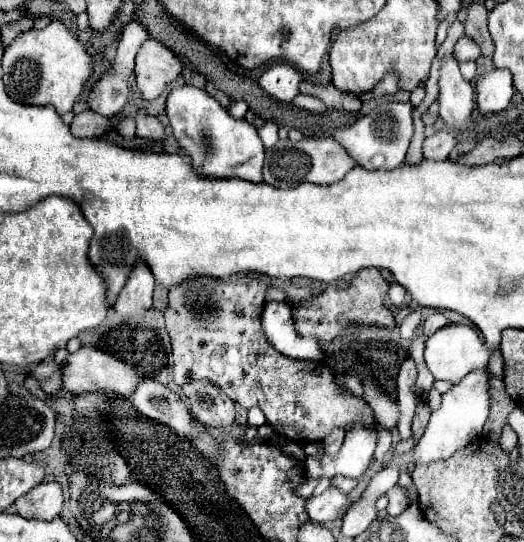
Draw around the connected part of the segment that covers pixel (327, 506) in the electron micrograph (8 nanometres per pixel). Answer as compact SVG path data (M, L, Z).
M329 486L323 494L311 496L307 500L307 512L313 522L331 522L343 516L343 512L347 512L351 502L353 500L347 494Z

